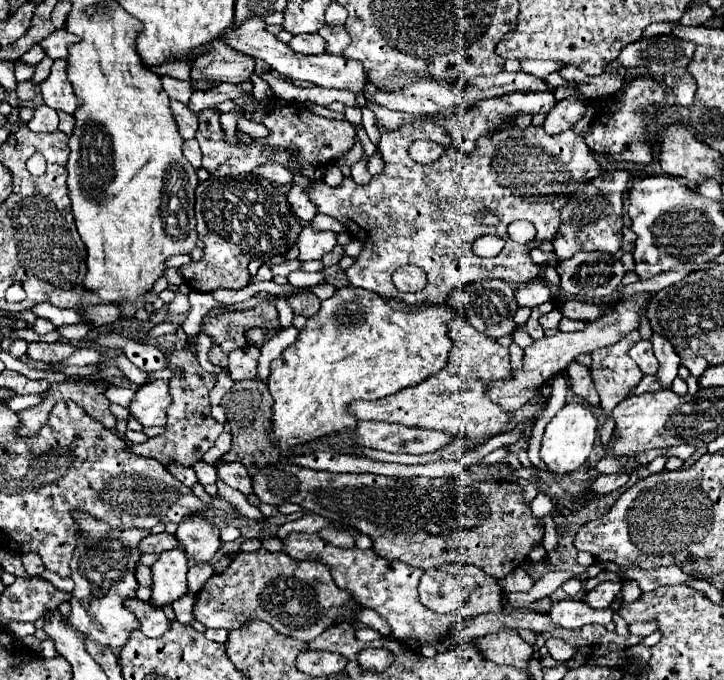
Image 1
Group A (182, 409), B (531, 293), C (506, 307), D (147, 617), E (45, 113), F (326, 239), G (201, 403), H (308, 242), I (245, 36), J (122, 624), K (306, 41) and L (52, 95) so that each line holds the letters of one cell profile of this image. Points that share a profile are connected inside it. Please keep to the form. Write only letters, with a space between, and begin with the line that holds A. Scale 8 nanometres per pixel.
A G
B
C
D
E
F H
I
J
K
L

